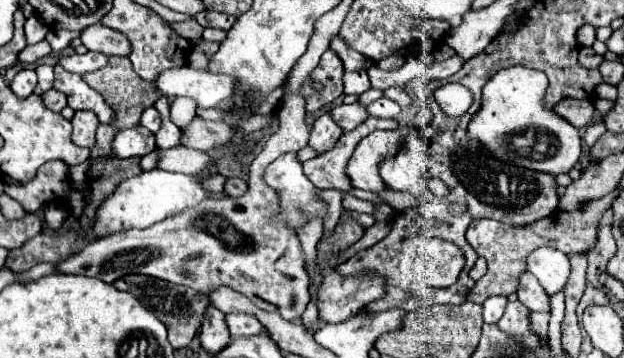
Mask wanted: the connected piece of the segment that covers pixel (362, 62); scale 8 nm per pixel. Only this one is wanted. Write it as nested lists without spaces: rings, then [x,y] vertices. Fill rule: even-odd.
[[[339,34],[331,38],[331,50],[335,50],[335,52],[339,54],[339,58],[343,60],[347,72],[367,70],[367,68],[371,66],[371,60],[369,60],[365,54],[357,52],[355,48],[351,48],[351,46],[349,46],[349,44],[339,36]]]

